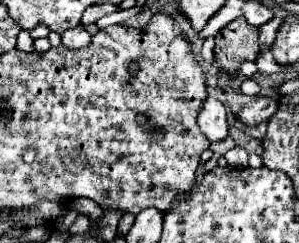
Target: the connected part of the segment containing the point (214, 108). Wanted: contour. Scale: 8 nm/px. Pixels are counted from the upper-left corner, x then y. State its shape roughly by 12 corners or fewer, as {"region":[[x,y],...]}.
{"region":[[209,97],[199,127],[209,141],[223,141],[229,125],[225,107]]}

